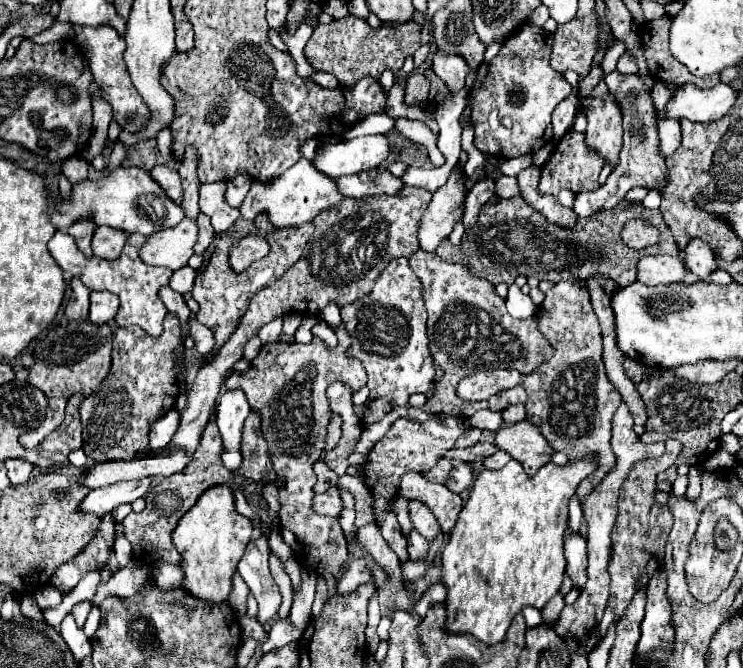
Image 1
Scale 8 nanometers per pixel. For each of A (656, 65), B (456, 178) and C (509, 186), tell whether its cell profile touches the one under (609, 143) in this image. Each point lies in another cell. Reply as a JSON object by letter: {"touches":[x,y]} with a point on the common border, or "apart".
{"A":"apart","B":"apart","C":"apart"}

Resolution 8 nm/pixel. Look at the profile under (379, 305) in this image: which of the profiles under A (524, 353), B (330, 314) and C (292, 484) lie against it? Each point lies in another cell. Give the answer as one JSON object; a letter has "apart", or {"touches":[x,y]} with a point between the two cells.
{"A":{"touches":[424,306]},"B":{"touches":[341,317]},"C":{"touches":[354,357]}}

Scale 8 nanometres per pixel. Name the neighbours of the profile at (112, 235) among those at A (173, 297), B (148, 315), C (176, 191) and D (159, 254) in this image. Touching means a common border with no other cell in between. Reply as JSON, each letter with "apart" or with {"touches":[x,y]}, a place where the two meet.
{"A":"apart","B":{"touches":[115,258]},"C":"apart","D":"apart"}

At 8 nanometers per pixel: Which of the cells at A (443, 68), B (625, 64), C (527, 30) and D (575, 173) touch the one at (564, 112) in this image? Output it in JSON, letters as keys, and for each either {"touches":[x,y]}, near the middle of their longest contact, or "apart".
{"A":"apart","B":"apart","C":{"touches":[552,113]},"D":{"touches":[564,135]}}

